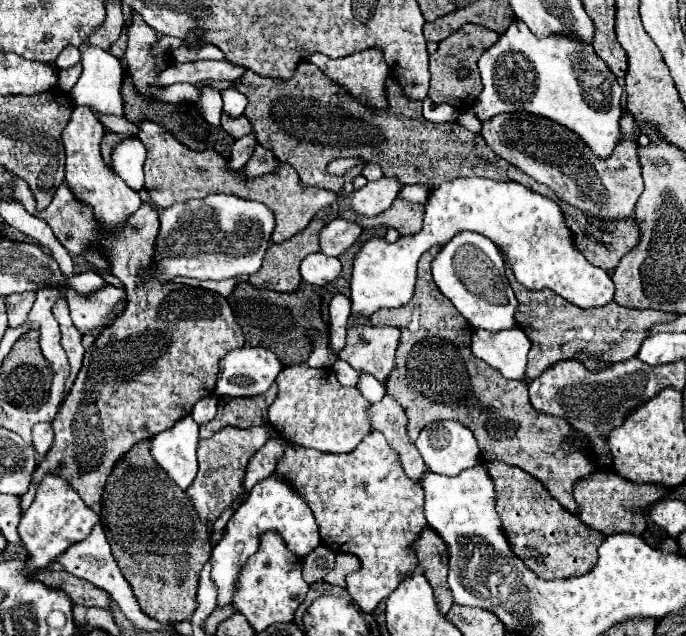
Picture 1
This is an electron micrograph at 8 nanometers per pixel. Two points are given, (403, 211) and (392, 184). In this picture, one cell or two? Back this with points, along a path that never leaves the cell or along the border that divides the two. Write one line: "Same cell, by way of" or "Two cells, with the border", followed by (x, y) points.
Two cells, with the border (347, 206), (358, 215), (375, 217), (386, 211), (398, 198)

